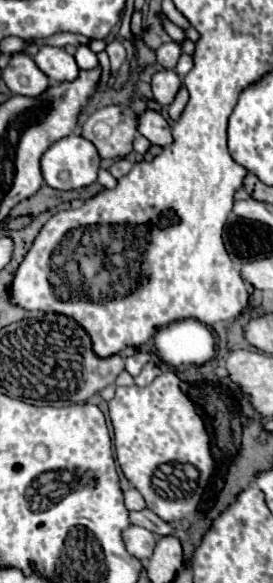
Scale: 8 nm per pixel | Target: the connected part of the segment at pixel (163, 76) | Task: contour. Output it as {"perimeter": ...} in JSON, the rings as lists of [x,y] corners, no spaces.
{"perimeter":[[[162,69],[162,71],[154,73],[150,85],[152,85],[154,99],[156,99],[162,107],[168,107],[168,105],[174,101],[176,93],[178,93],[178,89],[180,89],[180,85],[182,85],[182,81],[180,81],[180,77],[178,77],[172,69]]]}

